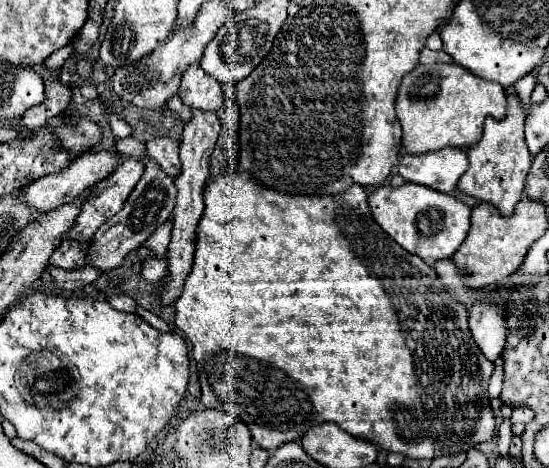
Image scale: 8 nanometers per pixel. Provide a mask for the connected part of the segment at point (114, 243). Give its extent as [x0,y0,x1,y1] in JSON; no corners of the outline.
[86,137,176,273]

